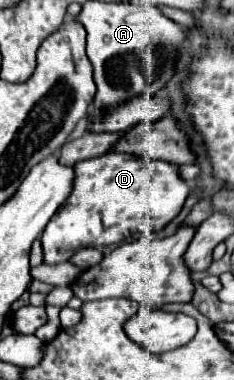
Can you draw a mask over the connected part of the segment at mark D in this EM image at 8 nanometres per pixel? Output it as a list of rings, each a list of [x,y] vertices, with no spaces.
[[[113,154],[75,164],[73,190],[61,210],[49,220],[41,234],[45,264],[65,262],[77,248],[101,248],[119,244],[141,232],[141,226],[163,230],[183,208],[189,186],[179,178],[177,166],[161,160],[143,162],[141,156]]]

